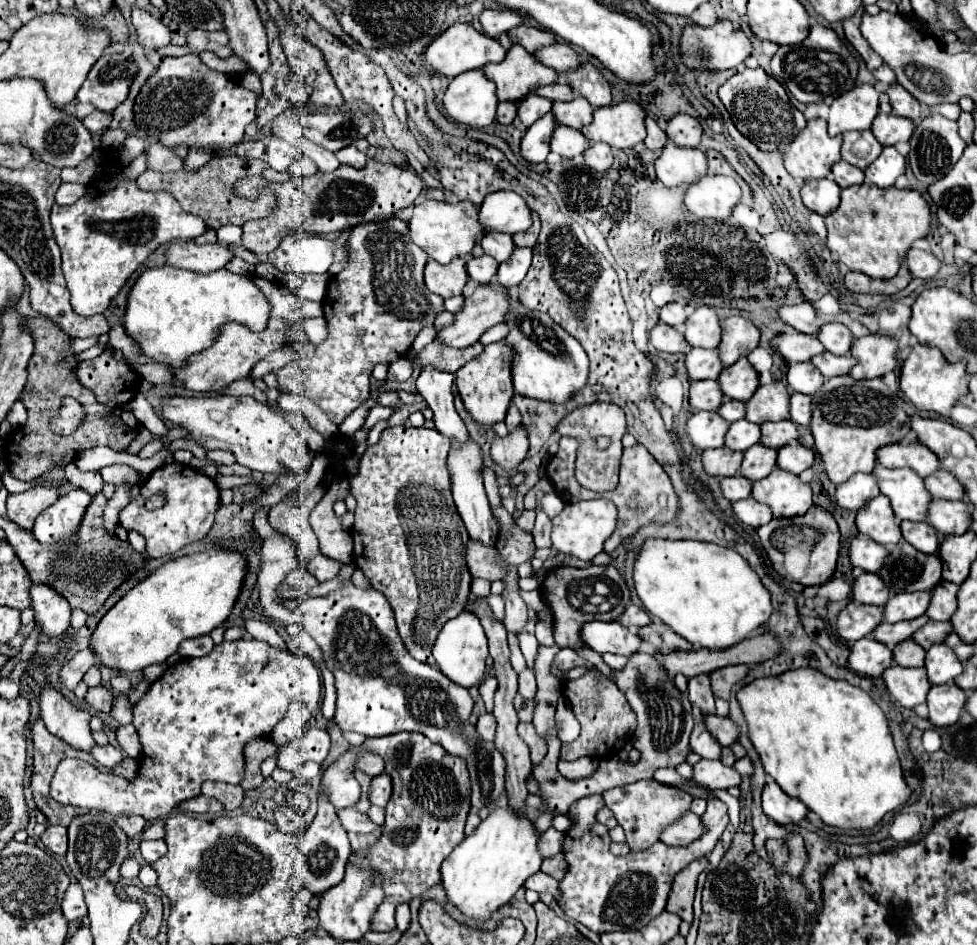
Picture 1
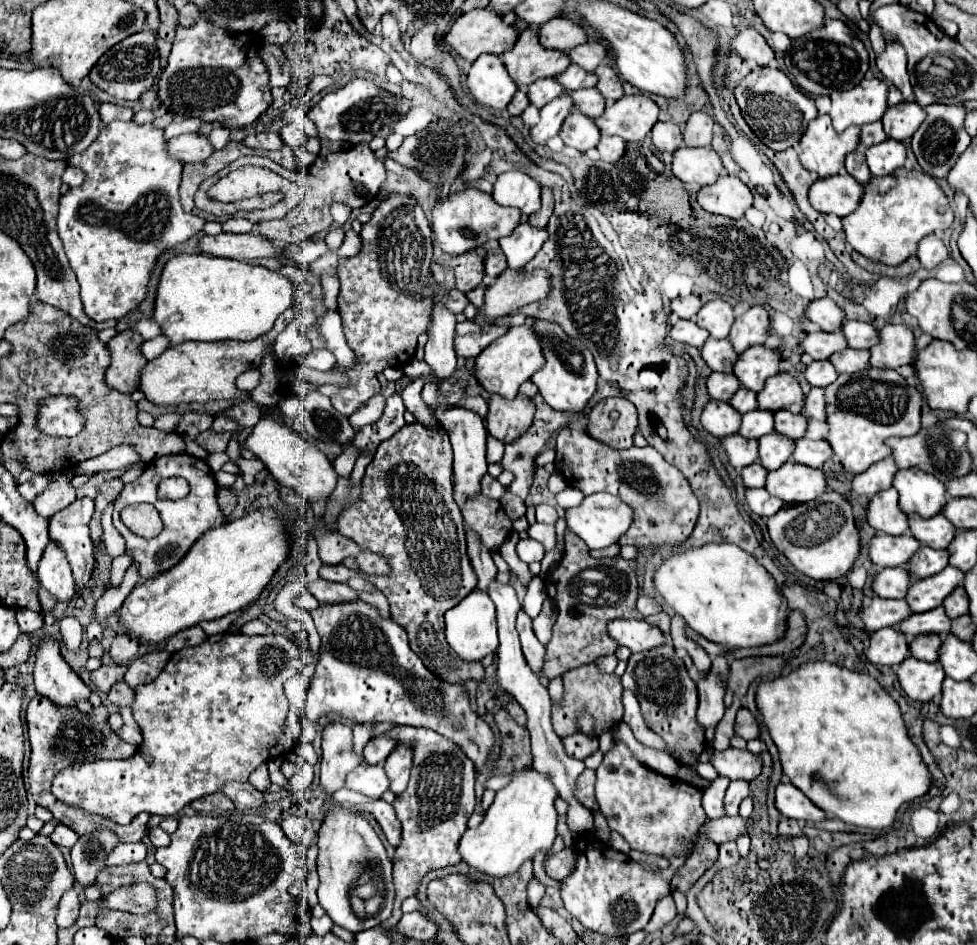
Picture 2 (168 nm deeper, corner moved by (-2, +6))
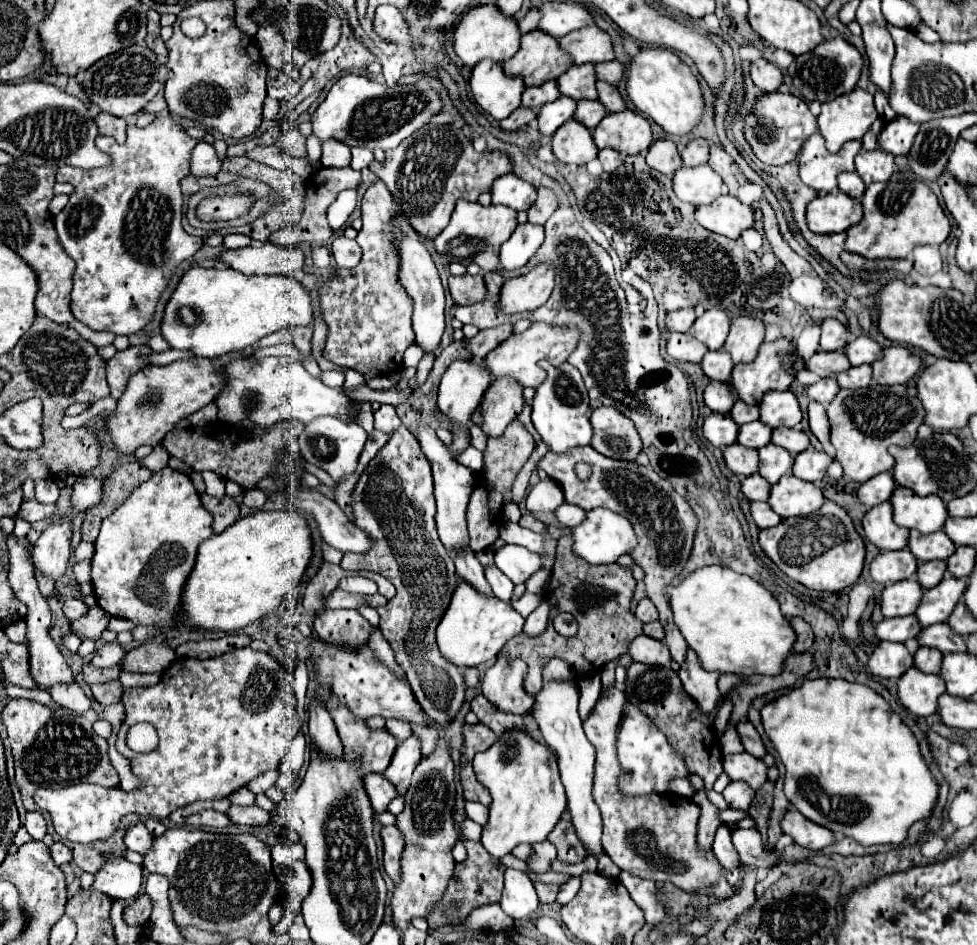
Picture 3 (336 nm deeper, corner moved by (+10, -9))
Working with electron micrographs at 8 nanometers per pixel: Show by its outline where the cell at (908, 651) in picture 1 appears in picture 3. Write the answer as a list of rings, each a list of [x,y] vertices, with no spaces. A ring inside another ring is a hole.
[[[921,646],[915,654],[915,666],[927,674],[939,674],[941,670],[941,660],[943,660],[943,654],[935,648],[925,648]]]

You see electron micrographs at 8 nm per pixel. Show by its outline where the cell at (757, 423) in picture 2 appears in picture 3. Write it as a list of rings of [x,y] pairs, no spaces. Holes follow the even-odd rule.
[[[747,422],[739,428],[739,444],[747,448],[763,448],[765,444],[771,442],[771,432],[773,428],[763,424],[763,422]]]

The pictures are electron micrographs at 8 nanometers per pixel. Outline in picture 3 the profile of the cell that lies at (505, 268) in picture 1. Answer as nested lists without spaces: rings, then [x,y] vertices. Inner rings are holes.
[[[531,222],[519,224],[513,236],[501,246],[501,268],[515,270],[519,266],[525,266],[541,244],[543,244],[543,226]]]

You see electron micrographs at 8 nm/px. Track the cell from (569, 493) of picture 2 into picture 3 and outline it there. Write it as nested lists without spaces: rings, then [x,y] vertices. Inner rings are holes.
[[[563,504],[563,506],[559,506],[557,508],[557,520],[563,524],[563,526],[569,526],[569,528],[575,528],[575,526],[579,526],[583,520],[585,520],[585,516],[587,516],[587,512],[583,510],[583,508],[579,508],[579,506],[573,506],[573,504]]]

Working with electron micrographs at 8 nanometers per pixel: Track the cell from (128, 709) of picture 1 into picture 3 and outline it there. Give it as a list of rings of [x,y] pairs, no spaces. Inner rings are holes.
[[[111,680],[111,682],[93,684],[91,686],[91,692],[101,702],[101,706],[107,706],[107,704],[115,704],[115,702],[121,700],[123,688],[121,688],[121,682],[119,680]]]

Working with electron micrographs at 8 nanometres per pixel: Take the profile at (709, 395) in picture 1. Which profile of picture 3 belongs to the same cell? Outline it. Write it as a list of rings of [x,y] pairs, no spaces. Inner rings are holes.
[[[709,382],[709,386],[705,388],[705,404],[713,410],[713,412],[721,412],[721,414],[729,414],[733,404],[735,404],[735,390],[733,386],[727,382]]]

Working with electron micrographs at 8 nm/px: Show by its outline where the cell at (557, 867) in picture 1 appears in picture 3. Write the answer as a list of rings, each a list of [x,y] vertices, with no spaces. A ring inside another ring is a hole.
[[[535,882],[533,884],[535,890],[537,890],[537,896],[543,904],[553,904],[555,898],[557,898],[557,892],[559,892],[559,886],[557,884],[543,884],[543,882]]]

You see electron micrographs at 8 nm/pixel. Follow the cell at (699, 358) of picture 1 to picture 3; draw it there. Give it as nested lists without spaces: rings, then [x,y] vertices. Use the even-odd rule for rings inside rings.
[[[715,350],[715,352],[707,352],[701,360],[703,372],[711,378],[711,380],[719,380],[719,382],[729,382],[731,380],[731,370],[733,370],[733,360],[725,350]]]

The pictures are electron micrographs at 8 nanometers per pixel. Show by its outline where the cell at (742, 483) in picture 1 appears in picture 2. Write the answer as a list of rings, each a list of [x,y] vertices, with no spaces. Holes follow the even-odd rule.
[[[753,463],[753,465],[747,465],[741,469],[741,479],[747,489],[765,487],[765,475],[767,475],[767,471],[759,463]]]

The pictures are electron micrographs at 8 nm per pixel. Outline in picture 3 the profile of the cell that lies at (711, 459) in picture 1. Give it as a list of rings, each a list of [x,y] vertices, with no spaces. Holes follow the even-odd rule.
[[[731,444],[723,450],[727,468],[739,478],[747,478],[759,470],[759,454],[755,448],[747,448],[741,444]]]

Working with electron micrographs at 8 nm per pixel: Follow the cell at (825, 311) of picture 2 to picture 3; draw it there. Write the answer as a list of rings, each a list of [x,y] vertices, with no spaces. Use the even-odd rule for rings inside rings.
[[[825,318],[821,324],[821,348],[843,350],[849,342],[849,330],[835,318]]]

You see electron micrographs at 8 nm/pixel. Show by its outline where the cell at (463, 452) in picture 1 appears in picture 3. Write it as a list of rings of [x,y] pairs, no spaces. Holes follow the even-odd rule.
[[[455,360],[447,372],[443,374],[441,386],[439,386],[439,396],[437,396],[437,404],[441,408],[443,414],[449,416],[449,420],[455,422],[455,432],[453,432],[453,444],[449,446],[451,454],[455,456],[455,452],[465,450],[469,446],[469,426],[471,426],[471,414],[475,412],[475,408],[481,404],[481,398],[485,394],[485,390],[491,384],[491,372],[487,370],[485,362],[473,362],[473,360]]]

